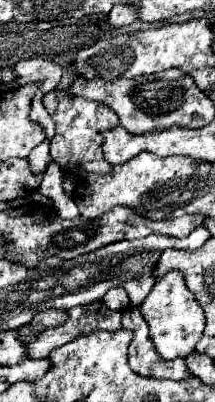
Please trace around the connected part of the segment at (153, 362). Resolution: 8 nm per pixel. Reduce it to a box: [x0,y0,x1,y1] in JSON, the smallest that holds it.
[123,306,193,380]

